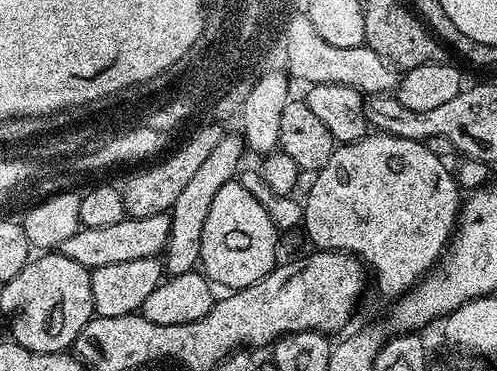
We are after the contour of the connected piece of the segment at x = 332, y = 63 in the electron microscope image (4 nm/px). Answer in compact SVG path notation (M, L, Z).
M297 19L288 26L287 41L282 45L282 51L288 57L286 70L293 79L303 84L338 84L349 86L360 91L365 96L384 96L395 91L398 85L398 71L391 62L387 62L378 52L369 46L354 48L338 48L318 36L318 28L310 19Z

